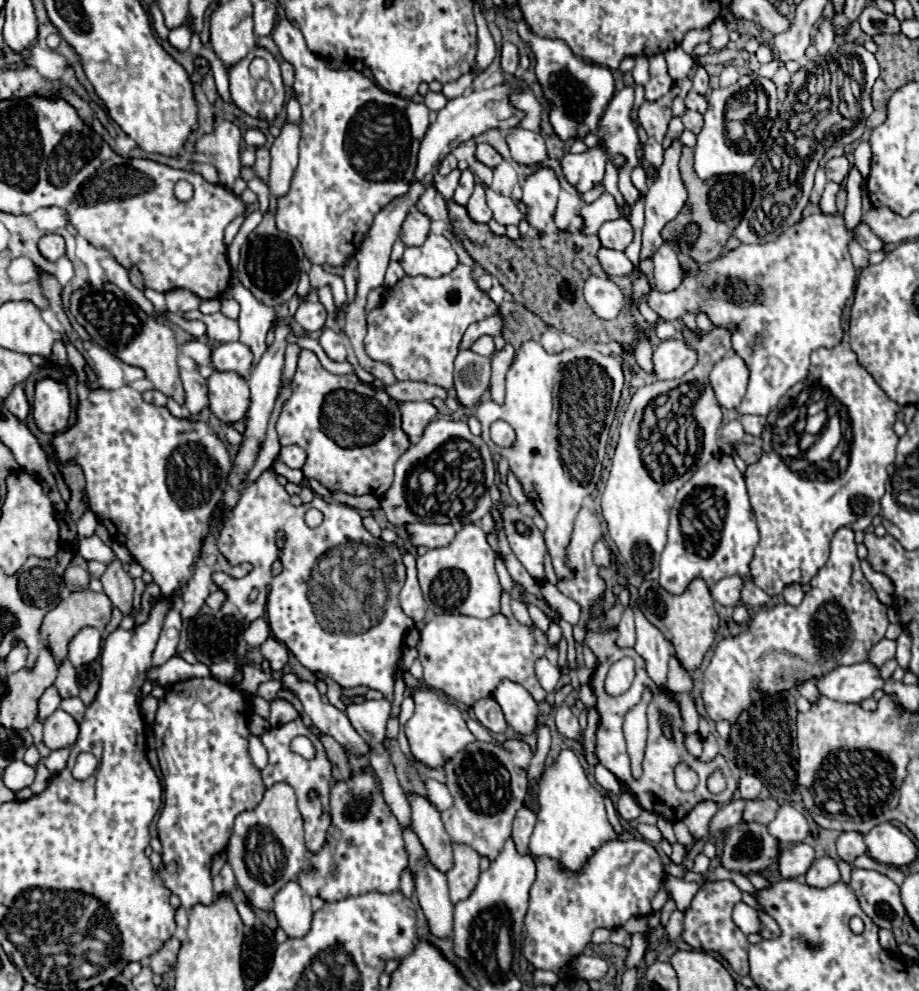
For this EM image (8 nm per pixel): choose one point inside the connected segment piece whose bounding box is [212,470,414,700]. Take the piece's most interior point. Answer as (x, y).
(341, 625)

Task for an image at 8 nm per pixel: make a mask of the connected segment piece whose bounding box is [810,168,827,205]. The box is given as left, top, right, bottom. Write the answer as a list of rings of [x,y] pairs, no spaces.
[[[819,168],[815,174],[814,189],[810,197],[810,202],[818,205],[820,202],[821,194],[827,182],[827,177],[824,169]]]

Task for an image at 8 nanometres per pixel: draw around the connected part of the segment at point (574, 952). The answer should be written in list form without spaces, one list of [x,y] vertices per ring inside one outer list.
[[[644,840],[606,842],[578,872],[566,872],[558,860],[538,856],[536,882],[530,890],[530,906],[524,920],[526,938],[522,952],[526,960],[534,968],[558,974],[586,950],[596,928],[614,930],[632,916],[652,914],[650,898],[660,890],[662,876],[660,858]]]

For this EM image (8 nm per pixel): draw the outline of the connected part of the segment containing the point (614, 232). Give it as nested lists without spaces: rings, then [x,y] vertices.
[[[623,217],[612,222],[604,222],[598,232],[602,246],[614,248],[614,250],[626,250],[626,246],[632,242],[632,236],[634,236],[634,230],[629,220]]]

